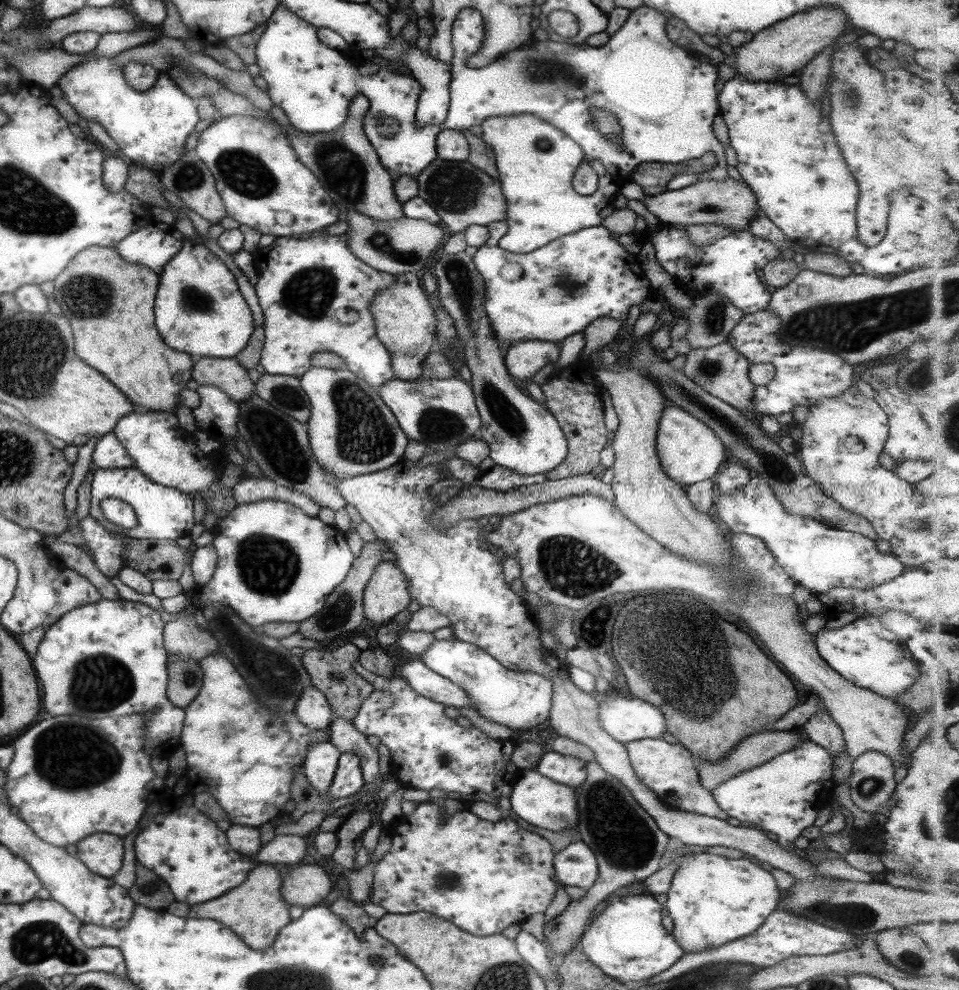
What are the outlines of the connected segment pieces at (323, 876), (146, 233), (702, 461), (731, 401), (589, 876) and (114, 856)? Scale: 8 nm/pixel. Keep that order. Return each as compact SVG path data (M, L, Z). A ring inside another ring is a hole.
M305 865L293 870L290 868L281 880L283 902L302 909L319 905L319 901L332 890L329 873L318 866Z
M151 222L131 234L127 234L116 245L115 250L121 260L131 264L141 264L156 275L161 274L163 266L171 260L185 236L177 232L172 223Z
M670 404L661 410L659 416L659 426L655 434L655 452L662 472L667 478L679 482L685 488L689 484L714 478L728 461L723 443L707 425Z
M724 342L710 348L692 349L685 355L685 359L685 364L680 370L691 382L739 412L753 412L752 397L754 396L755 386L748 377L750 363L729 344Z
M576 838L564 850L554 854L552 866L562 886L577 886L587 890L598 876L595 855Z
M91 834L76 842L76 857L89 872L111 879L121 868L121 838L109 834Z

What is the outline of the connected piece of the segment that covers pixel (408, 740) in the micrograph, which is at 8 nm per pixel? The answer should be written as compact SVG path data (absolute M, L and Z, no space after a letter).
M357 660L351 667L373 687L355 712L352 725L364 737L377 736L379 742L389 749L393 776L405 788L426 791L438 788L443 792L457 792L461 797L473 792L510 796L521 772L509 761L515 741L490 739L474 726L459 726L455 719L443 714L443 704L419 696L401 676L377 675L364 669Z

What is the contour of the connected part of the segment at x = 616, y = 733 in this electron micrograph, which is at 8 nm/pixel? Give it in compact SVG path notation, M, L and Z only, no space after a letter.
M609 692L598 701L599 724L613 740L625 744L634 740L661 738L665 731L663 714L653 705L635 697Z

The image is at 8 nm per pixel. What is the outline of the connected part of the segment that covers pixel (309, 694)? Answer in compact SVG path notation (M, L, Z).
M313 686L305 688L293 704L294 714L309 730L323 730L331 722L332 710L325 696Z

